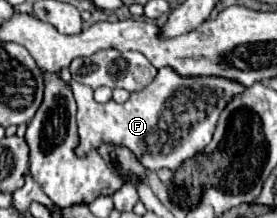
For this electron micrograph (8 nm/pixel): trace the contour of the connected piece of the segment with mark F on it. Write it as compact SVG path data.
M170 67L158 69L156 79L142 91L130 93L126 103L96 103L88 85L72 81L72 93L78 105L78 147L76 155L86 157L90 151L98 151L100 145L128 147L148 171L160 171L168 167L176 171L186 159L202 153L212 141L216 123L224 107L246 87L234 79L222 77L182 77Z

